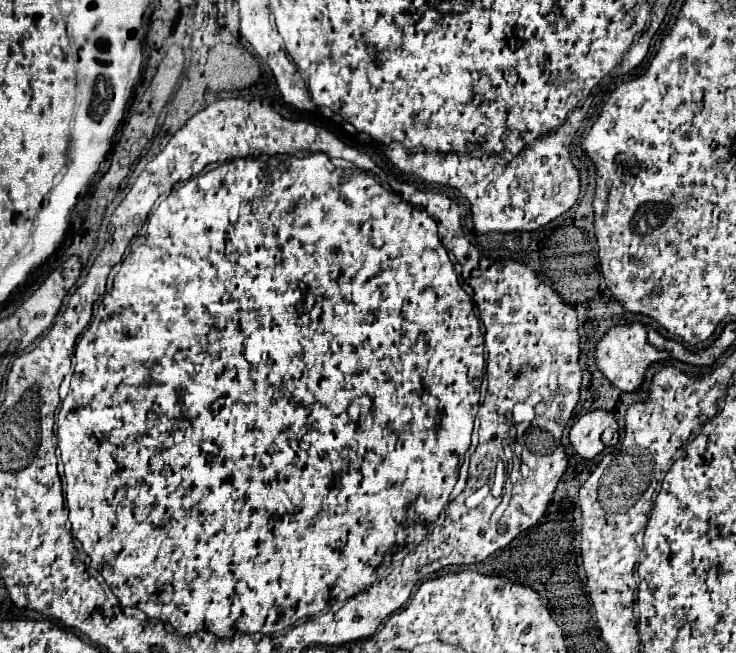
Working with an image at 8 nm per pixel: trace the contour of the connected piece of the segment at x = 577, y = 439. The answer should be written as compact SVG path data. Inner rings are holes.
M593 410L577 418L569 440L581 458L595 458L605 448L619 442L619 424L607 410Z

